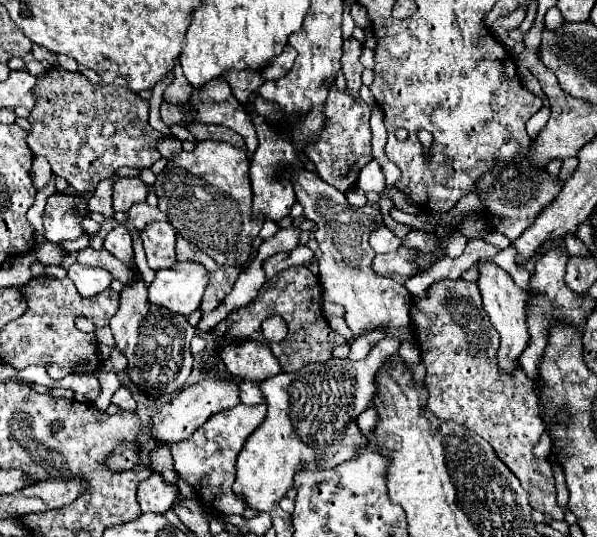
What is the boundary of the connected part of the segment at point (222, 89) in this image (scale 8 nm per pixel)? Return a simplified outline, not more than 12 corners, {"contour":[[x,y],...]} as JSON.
{"contour":[[222,78],[192,88],[176,106],[196,122],[222,124],[258,146],[246,108]]}

